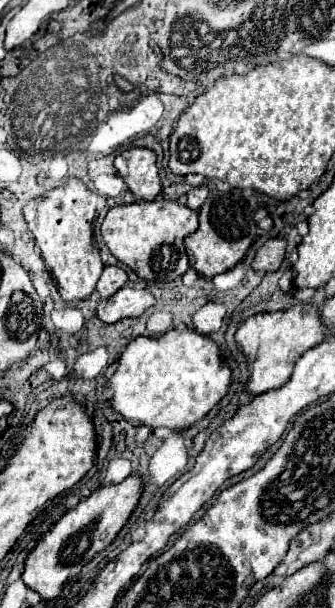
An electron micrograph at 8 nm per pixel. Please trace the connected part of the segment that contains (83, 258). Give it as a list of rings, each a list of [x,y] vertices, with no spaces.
[[[70,178],[60,188],[54,188],[44,196],[30,200],[24,208],[24,218],[42,252],[42,260],[50,270],[60,296],[66,302],[86,300],[94,292],[96,282],[104,270],[94,240],[94,220],[104,206],[106,198],[92,192],[82,180]]]

